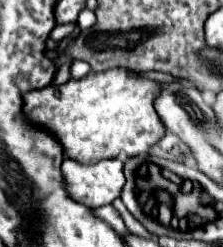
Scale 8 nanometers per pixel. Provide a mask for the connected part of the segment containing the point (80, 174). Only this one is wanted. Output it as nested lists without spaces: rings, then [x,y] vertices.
[[[65,157],[63,177],[67,193],[93,209],[117,199],[125,185],[123,163],[119,159],[103,159],[87,165]]]

